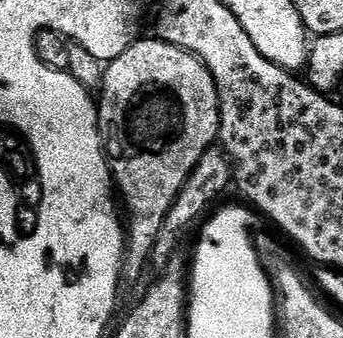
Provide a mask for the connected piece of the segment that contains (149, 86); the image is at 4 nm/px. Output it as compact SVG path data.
M137 40L124 54L109 62L103 70L100 97L97 97L101 140L111 167L114 188L125 210L125 277L131 281L138 279L143 268L148 268L157 235L165 223L165 215L169 215L169 207L173 207L185 179L193 167L197 167L201 155L216 144L219 136L219 92L206 63L175 45L150 40Z

